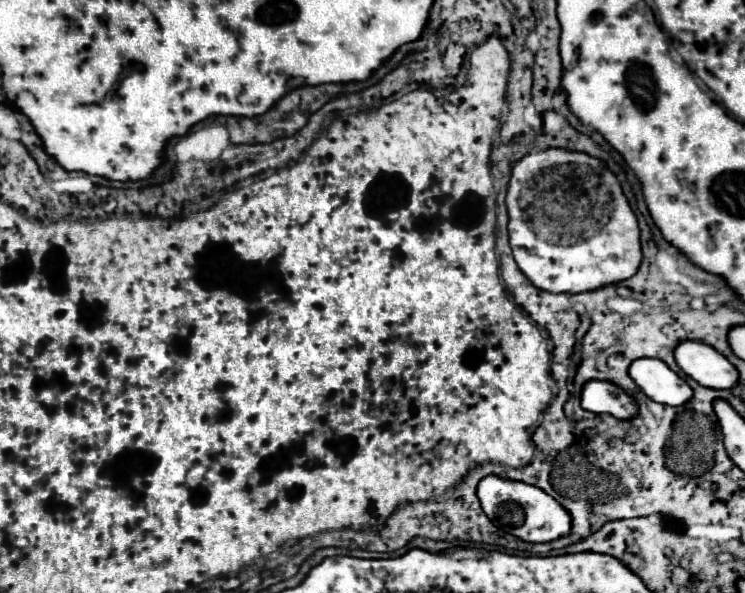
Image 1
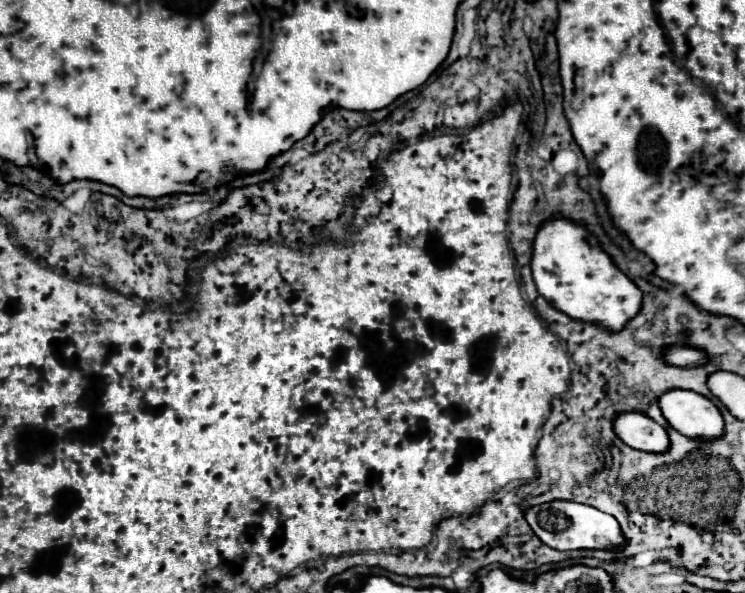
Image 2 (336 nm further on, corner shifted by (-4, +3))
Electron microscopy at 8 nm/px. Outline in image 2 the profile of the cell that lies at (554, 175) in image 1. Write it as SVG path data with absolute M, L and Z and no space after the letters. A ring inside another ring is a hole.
M556 217L544 223L534 241L532 273L538 293L568 317L584 323L596 323L612 333L624 329L642 307L642 291L612 263L590 235L588 227Z

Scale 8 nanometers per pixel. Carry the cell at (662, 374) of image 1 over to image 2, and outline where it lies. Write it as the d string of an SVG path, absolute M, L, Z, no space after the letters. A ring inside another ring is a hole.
M674 389L660 397L660 409L666 421L688 439L714 441L724 435L724 419L704 395Z

